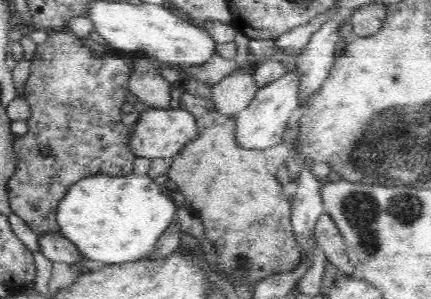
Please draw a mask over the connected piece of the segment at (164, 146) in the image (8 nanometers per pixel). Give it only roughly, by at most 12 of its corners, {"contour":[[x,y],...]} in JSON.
{"contour":[[149,108],[130,133],[139,159],[173,158],[199,133],[191,112]]}

